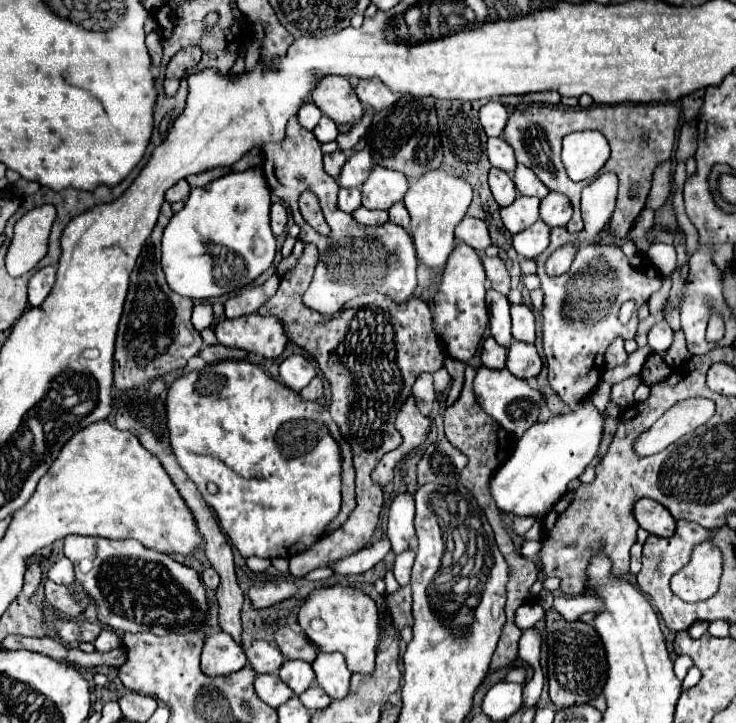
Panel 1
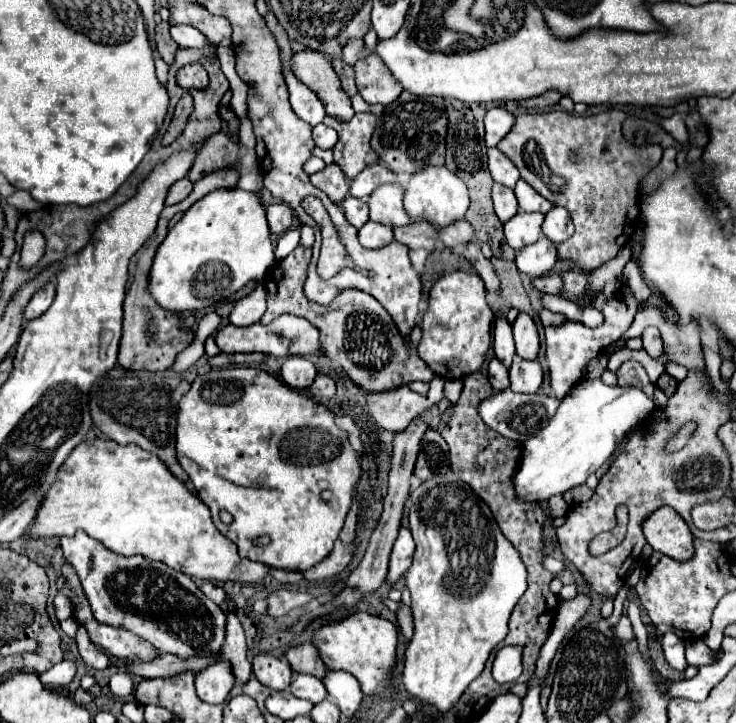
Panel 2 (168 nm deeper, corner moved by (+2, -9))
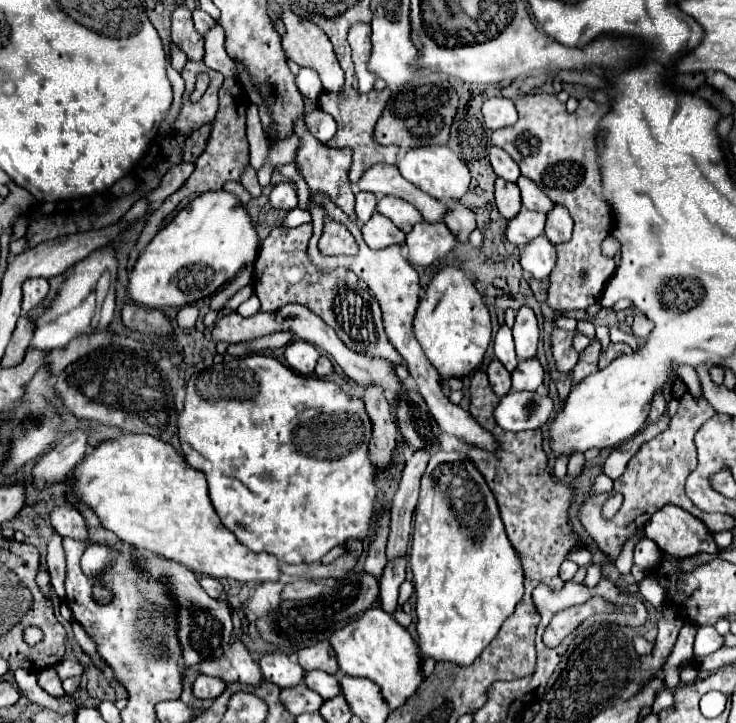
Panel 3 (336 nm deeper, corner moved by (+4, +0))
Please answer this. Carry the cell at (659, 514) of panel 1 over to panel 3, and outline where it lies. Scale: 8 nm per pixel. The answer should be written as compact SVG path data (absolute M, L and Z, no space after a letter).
M674 504L658 510L648 520L644 532L660 546L660 550L674 558L690 558L700 552L718 552L706 524Z

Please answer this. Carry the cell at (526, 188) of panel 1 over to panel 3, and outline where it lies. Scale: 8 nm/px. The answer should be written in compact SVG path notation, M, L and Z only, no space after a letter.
M520 176L516 184L520 186L520 192L522 192L522 204L524 204L528 210L536 210L536 212L548 214L548 212L554 208L554 204L548 200L548 196L546 196L530 178Z

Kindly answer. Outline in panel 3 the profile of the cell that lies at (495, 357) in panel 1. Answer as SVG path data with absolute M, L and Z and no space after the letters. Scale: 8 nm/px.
M492 360L488 364L488 378L490 378L490 384L492 384L492 390L502 398L506 396L510 390L512 390L512 382L510 382L510 372L502 366L500 360Z

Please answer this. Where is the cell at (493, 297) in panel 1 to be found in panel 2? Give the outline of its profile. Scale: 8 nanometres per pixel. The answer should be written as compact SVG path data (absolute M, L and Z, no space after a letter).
M496 315L496 321L494 321L494 353L496 357L506 365L510 367L516 351L514 351L514 339L512 339L512 329L510 329L510 323L506 321L506 317L502 315Z

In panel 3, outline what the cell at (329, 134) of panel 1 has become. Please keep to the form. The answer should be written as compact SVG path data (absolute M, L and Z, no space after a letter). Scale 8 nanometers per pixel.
M316 108L314 112L306 114L306 126L308 130L320 140L320 142L326 142L330 140L334 134L336 134L336 124L334 124L334 118L330 118L326 112L322 112L320 108Z

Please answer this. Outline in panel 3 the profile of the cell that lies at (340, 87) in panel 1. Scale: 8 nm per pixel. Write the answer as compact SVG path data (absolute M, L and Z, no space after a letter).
M280 6L280 20L284 22L284 28L286 28L286 34L282 34L282 48L284 48L286 56L290 60L294 60L298 66L310 66L310 68L314 68L320 74L324 90L330 90L330 92L342 90L344 72L342 72L340 64L338 64L336 54L334 54L332 42L328 40L328 36L324 34L324 30L318 24L296 16L294 12L290 12L288 6Z

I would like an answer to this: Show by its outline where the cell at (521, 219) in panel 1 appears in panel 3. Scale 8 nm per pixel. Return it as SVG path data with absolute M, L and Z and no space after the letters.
M522 208L522 212L518 212L518 216L514 216L514 220L508 222L506 236L512 244L526 246L530 240L538 238L544 232L544 222L546 222L546 214L530 212Z

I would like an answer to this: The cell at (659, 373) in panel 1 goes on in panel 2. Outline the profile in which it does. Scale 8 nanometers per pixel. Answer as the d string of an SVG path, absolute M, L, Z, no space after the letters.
M662 373L662 375L658 377L656 385L666 393L666 397L670 397L670 395L676 391L676 379L674 379L674 377L670 377L668 373Z

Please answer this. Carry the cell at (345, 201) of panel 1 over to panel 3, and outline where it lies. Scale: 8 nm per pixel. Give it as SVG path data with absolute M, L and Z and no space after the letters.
M358 192L356 194L356 216L360 222L368 222L370 216L376 212L376 196L372 192Z

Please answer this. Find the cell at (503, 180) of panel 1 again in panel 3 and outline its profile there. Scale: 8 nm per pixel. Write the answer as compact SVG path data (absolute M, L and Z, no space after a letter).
M498 178L496 180L496 206L504 218L512 220L522 208L520 188L514 182L506 182Z

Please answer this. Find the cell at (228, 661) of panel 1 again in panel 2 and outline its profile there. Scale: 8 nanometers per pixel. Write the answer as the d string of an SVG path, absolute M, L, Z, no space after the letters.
M216 661L196 673L196 691L202 701L224 703L232 685L234 685L234 673L228 661Z

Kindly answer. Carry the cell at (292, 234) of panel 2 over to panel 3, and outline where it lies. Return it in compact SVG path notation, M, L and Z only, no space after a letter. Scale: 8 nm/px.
M294 208L288 212L288 216L284 218L284 226L290 226L290 228L296 228L298 224L302 222L310 222L312 216L310 216L310 210L302 210L302 208Z

